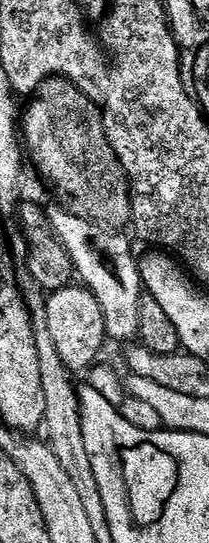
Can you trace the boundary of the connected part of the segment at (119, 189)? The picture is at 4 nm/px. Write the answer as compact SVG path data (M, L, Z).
M52 77L44 81L38 92L31 98L28 110L22 113L22 141L27 156L36 164L36 169L60 193L69 193L74 200L80 201L85 214L102 217L120 217L130 209L130 186L128 176L120 167L120 160L110 147L110 139L104 130L104 115L100 106L95 105L88 96L65 77Z

